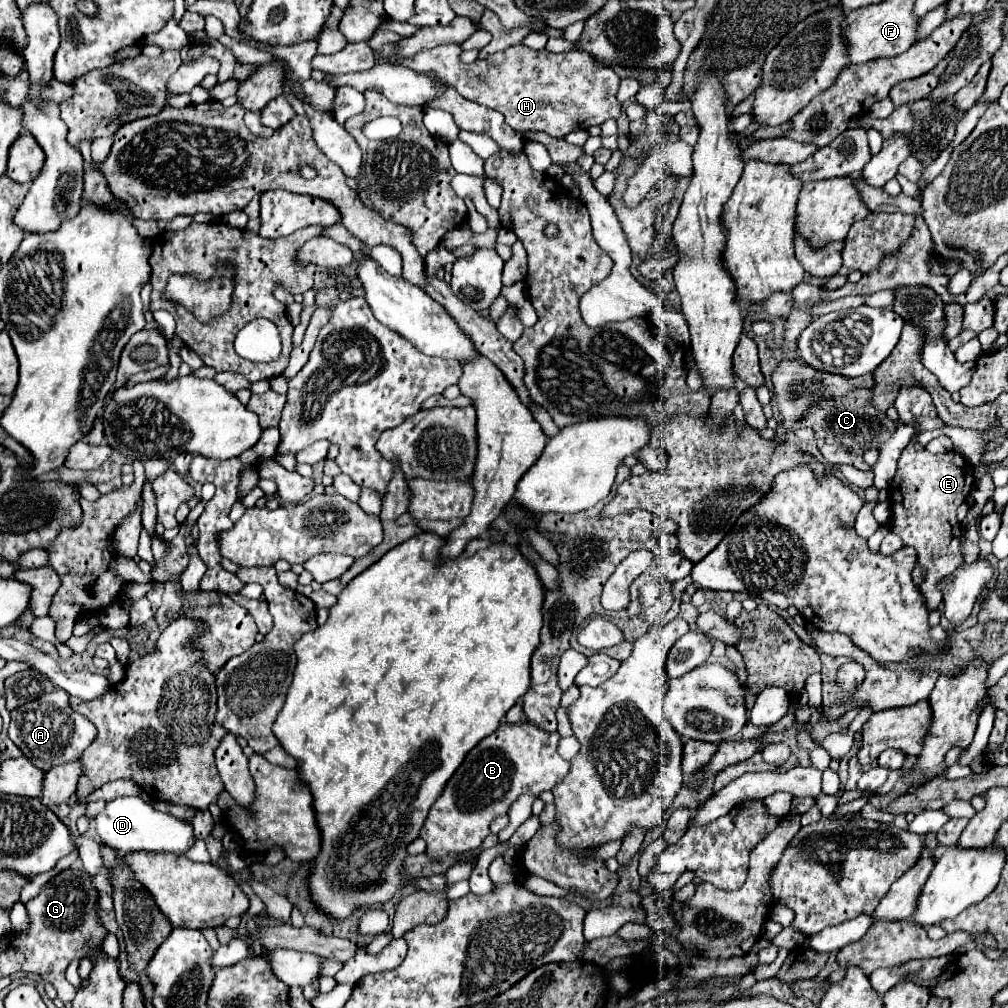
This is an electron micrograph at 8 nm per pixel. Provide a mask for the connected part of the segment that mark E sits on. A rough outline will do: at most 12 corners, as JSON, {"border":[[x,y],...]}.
{"border":[[909,443],[891,481],[891,531],[917,551],[921,593],[961,563],[957,507],[975,483],[957,453]]}

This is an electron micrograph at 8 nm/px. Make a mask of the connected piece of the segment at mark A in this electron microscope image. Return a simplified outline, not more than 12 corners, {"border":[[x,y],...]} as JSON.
{"border":[[53,689],[11,711],[9,739],[47,773],[79,759],[95,725]]}

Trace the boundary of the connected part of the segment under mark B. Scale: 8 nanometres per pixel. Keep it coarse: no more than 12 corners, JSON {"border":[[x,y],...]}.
{"border":[[559,733],[485,737],[421,829],[427,855],[477,851],[523,793],[569,771]]}

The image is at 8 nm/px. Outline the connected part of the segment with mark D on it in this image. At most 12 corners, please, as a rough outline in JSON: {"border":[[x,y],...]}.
{"border":[[119,797],[95,815],[103,845],[185,853],[193,827]]}

